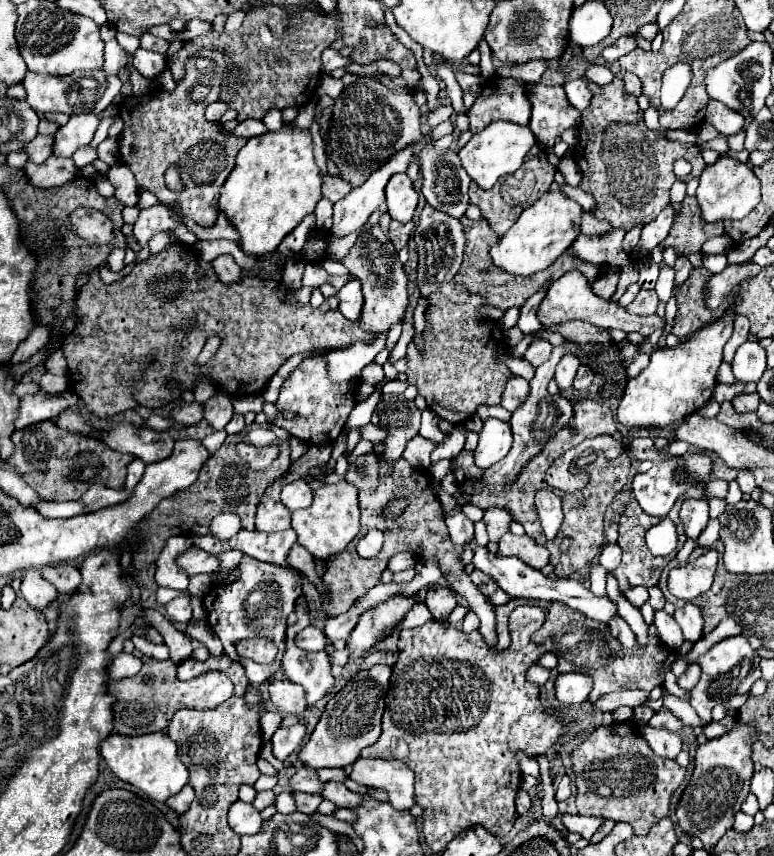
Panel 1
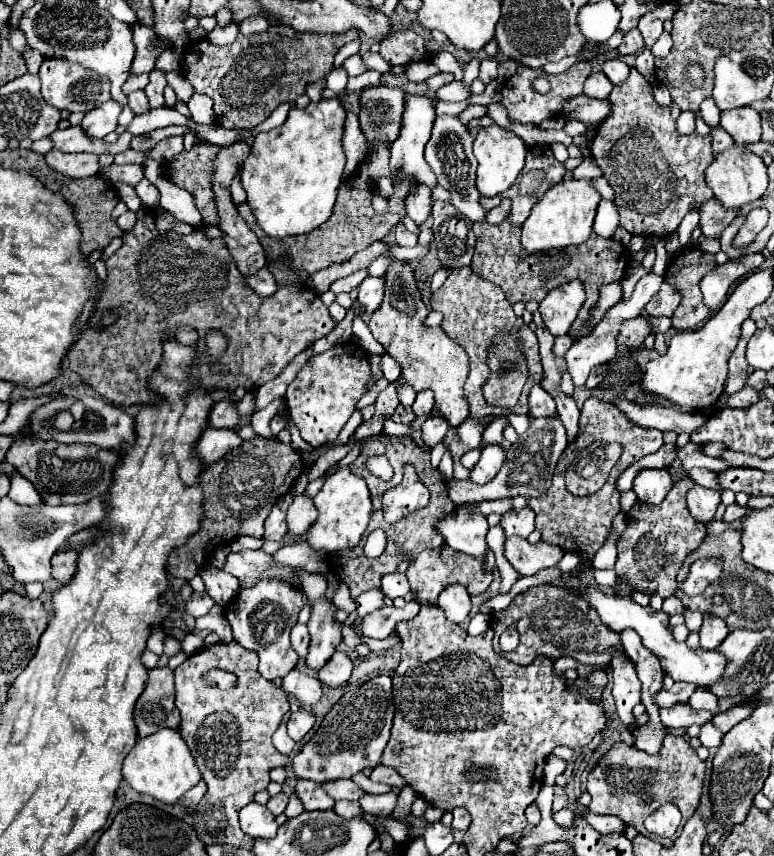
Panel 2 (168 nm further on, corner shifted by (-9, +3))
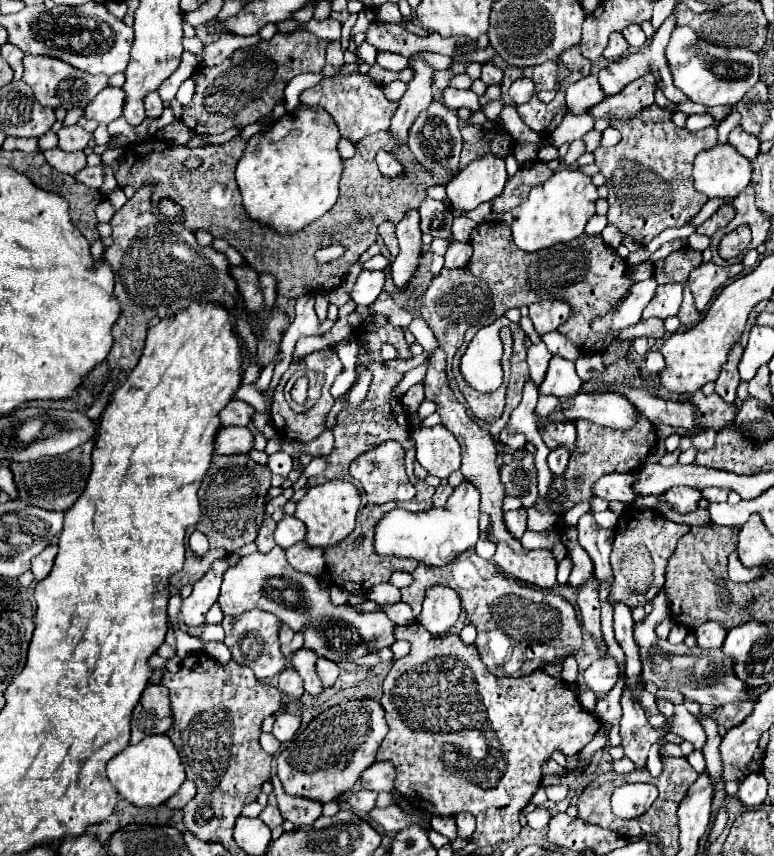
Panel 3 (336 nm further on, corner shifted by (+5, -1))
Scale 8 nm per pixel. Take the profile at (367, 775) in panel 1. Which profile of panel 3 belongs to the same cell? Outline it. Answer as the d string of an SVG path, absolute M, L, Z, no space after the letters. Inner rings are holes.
M376 761L362 773L362 789L370 791L394 791L394 779L396 779L396 769L390 761Z

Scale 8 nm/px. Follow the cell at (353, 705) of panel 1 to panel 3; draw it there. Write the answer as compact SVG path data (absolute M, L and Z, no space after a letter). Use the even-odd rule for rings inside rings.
M362 699L362 701L348 701L334 705L320 713L296 739L292 739L284 751L276 759L276 773L282 781L282 787L288 795L294 797L306 797L318 803L330 803L336 801L336 797L352 791L354 783L360 779L362 771L368 769L376 761L376 751L380 747L380 741L388 733L388 725L384 719L384 709L374 699Z

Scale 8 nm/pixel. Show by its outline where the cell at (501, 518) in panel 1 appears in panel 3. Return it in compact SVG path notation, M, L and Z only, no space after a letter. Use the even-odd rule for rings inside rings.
M520 507L520 509L516 509L516 511L506 511L504 515L506 515L504 519L506 519L508 531L510 531L516 539L520 539L522 533L526 531L526 509Z

